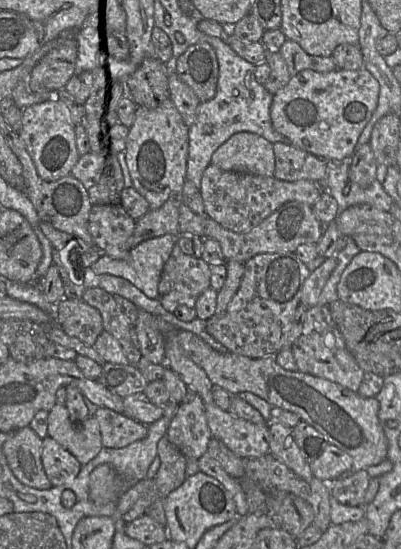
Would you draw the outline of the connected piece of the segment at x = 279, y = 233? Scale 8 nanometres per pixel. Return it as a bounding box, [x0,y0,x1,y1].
[204,201,324,264]

